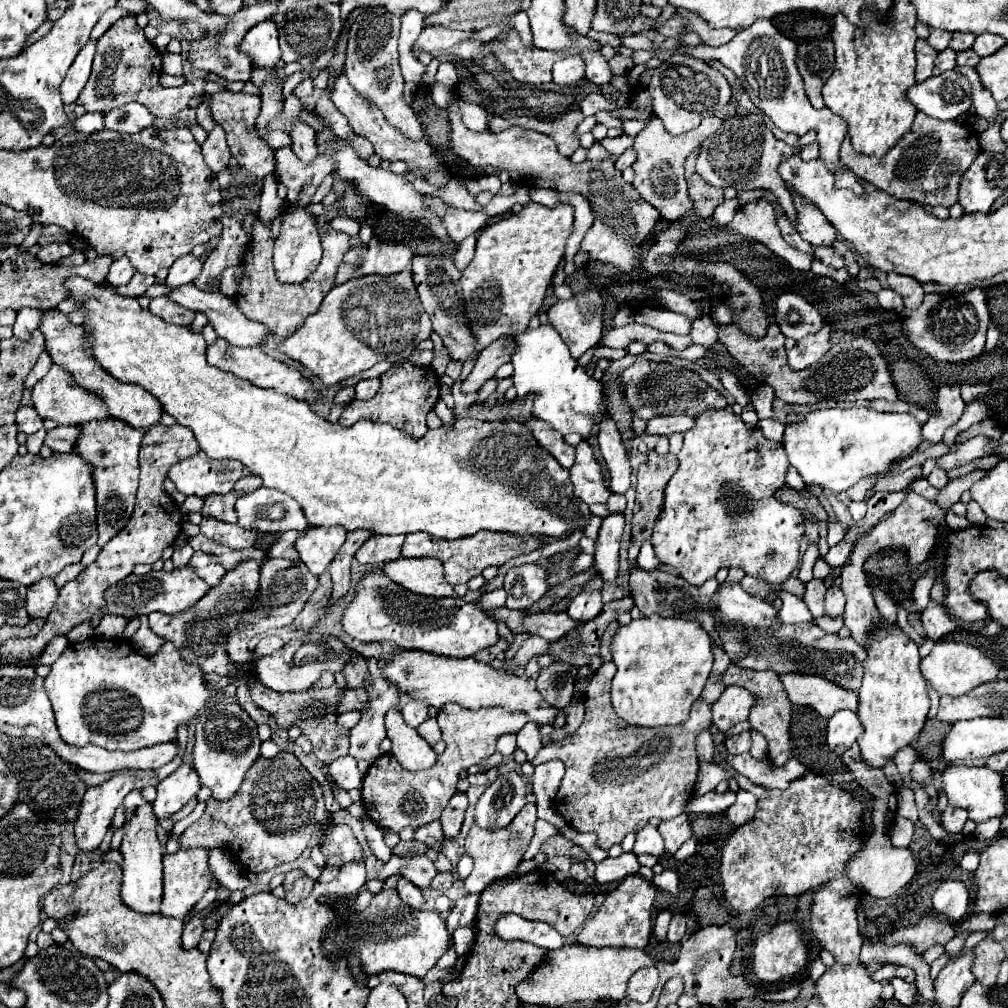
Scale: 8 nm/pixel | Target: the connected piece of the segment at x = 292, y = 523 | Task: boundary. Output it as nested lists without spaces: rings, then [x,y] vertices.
[[[260,487],[236,501],[238,525],[256,531],[284,533],[284,531],[304,531],[308,521],[298,503],[280,491]]]

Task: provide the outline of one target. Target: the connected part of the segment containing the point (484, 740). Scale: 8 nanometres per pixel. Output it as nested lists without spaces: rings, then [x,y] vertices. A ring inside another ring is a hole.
[[[446,703],[438,713],[438,725],[442,729],[442,739],[446,741],[446,751],[438,757],[436,767],[412,773],[402,769],[394,755],[382,755],[376,759],[362,785],[362,803],[368,809],[368,817],[382,829],[394,833],[400,833],[408,825],[418,829],[420,825],[440,819],[442,809],[456,793],[460,771],[488,759],[496,751],[496,741],[502,733],[518,733],[526,723],[528,715],[522,711],[504,711],[498,707],[472,711],[458,703]]]

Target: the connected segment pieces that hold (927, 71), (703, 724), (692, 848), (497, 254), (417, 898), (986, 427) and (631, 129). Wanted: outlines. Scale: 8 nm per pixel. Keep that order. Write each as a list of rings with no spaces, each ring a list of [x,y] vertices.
[[[918,39],[916,43],[916,59],[918,59],[918,67],[916,67],[916,81],[924,81],[932,75],[934,69],[934,59],[936,59],[936,49],[930,47],[924,39]]]
[[[612,661],[604,663],[586,687],[586,717],[574,735],[548,743],[532,759],[532,765],[560,759],[566,773],[556,795],[556,809],[568,825],[580,833],[594,831],[598,845],[610,849],[652,817],[672,819],[684,811],[686,799],[694,791],[698,755],[694,739],[710,727],[710,705],[698,699],[690,709],[690,719],[672,727],[644,729],[624,723],[610,703],[610,681],[616,673]]]
[[[692,837],[692,839],[688,839],[676,853],[674,853],[674,857],[676,859],[688,859],[688,857],[692,857],[694,853],[696,853],[696,845],[698,845],[698,841]]]
[[[528,203],[520,213],[482,229],[474,259],[462,271],[460,279],[468,323],[472,323],[472,331],[480,339],[480,347],[488,347],[500,339],[504,331],[528,329],[528,321],[538,313],[554,271],[564,257],[572,229],[574,207],[566,203],[558,203],[556,207]]]
[[[404,877],[398,881],[398,895],[400,895],[400,899],[404,903],[408,903],[414,909],[418,909],[422,905],[422,901],[424,901],[422,899],[422,891],[414,883],[410,883],[408,879],[404,879]]]
[[[987,419],[982,421],[982,423],[976,423],[976,425],[972,425],[968,431],[960,433],[956,441],[966,441],[966,439],[970,439],[978,435],[984,435],[984,437],[988,437],[988,439],[1000,439],[1002,431],[996,427],[996,423],[993,420]]]
[[[655,114],[650,119],[644,121],[625,120],[626,122],[623,122],[624,133],[629,135],[630,137],[636,137],[639,131],[642,130],[648,124],[648,122],[654,117],[656,117]]]

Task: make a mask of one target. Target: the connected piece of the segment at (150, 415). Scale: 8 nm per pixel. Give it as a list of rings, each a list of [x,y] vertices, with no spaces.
[[[52,309],[52,311],[44,313],[44,319],[40,323],[40,331],[46,335],[46,351],[52,355],[52,361],[62,365],[62,367],[66,367],[72,373],[72,377],[76,379],[76,383],[80,383],[80,387],[84,387],[86,391],[98,395],[106,403],[108,413],[112,417],[122,419],[122,421],[130,423],[132,427],[144,429],[144,431],[148,427],[160,423],[160,417],[162,417],[160,401],[154,395],[150,395],[148,391],[144,391],[142,387],[138,387],[138,385],[124,385],[118,379],[114,379],[110,373],[106,373],[100,367],[100,363],[86,353],[84,329],[80,325],[72,325],[64,313]]]

